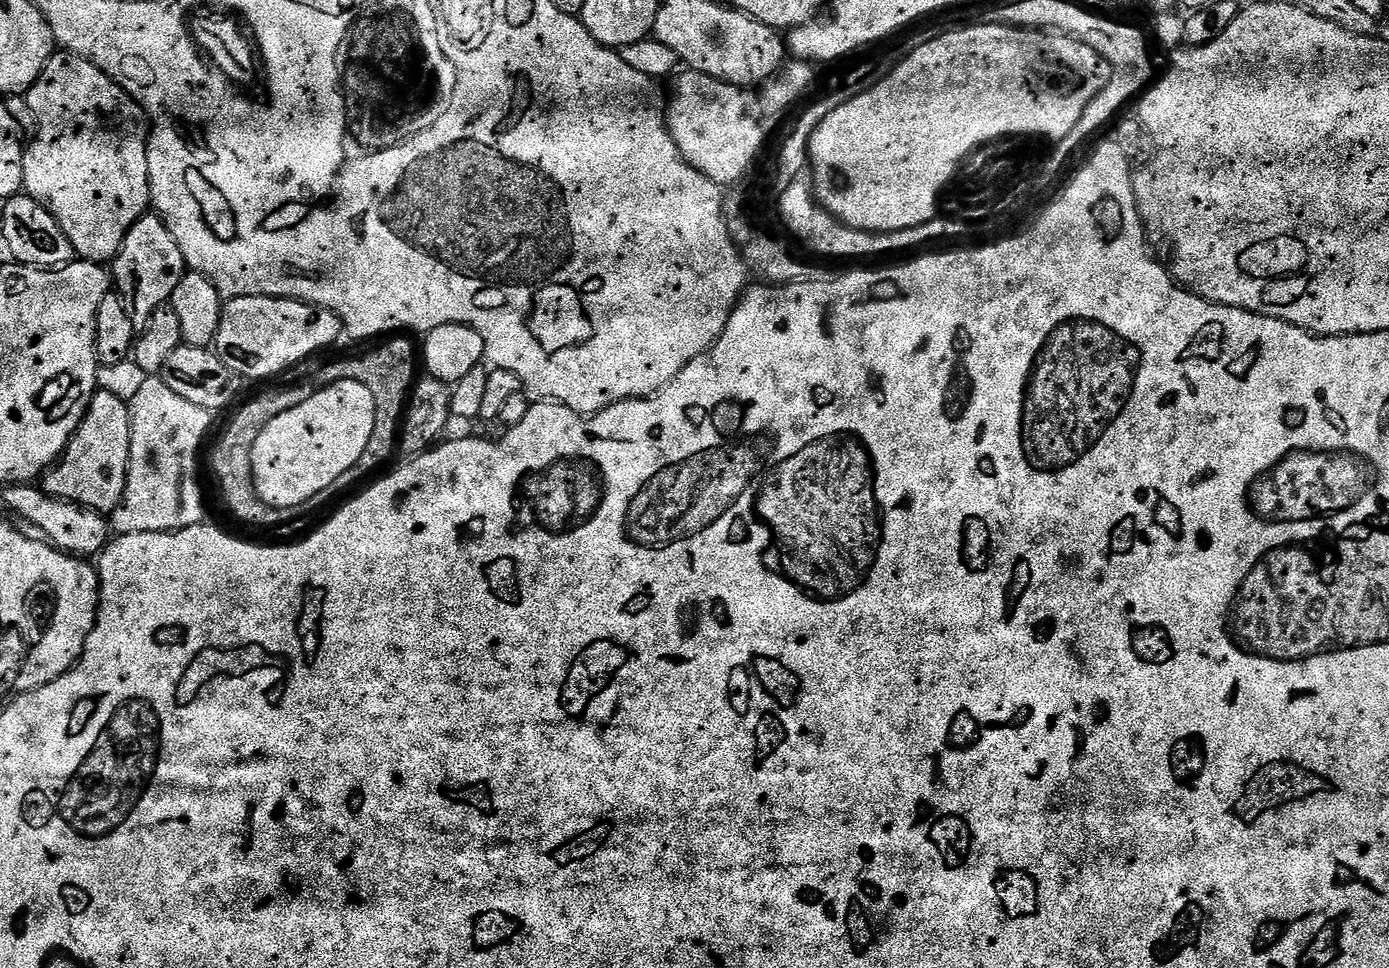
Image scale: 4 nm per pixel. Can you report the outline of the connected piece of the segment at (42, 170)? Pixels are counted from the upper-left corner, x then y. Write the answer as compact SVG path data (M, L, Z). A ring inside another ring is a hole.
M56 54L44 67L44 73L37 78L34 87L26 93L28 108L36 115L36 124L40 129L36 132L36 141L27 145L24 153L24 192L33 196L36 201L45 208L62 226L66 238L70 238L72 249L81 260L93 262L108 262L124 244L128 231L140 221L141 216L149 211L152 199L152 180L148 177L148 132L146 131L146 117L144 109L98 66L94 66L89 60L83 60L80 56L71 54Z

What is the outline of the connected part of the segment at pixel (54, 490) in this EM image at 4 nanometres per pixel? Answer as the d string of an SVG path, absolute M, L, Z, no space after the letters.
M97 391L88 413L72 436L63 456L48 469L42 487L57 500L68 500L81 508L111 514L120 505L128 481L128 463L132 457L132 416L128 404L112 392Z

